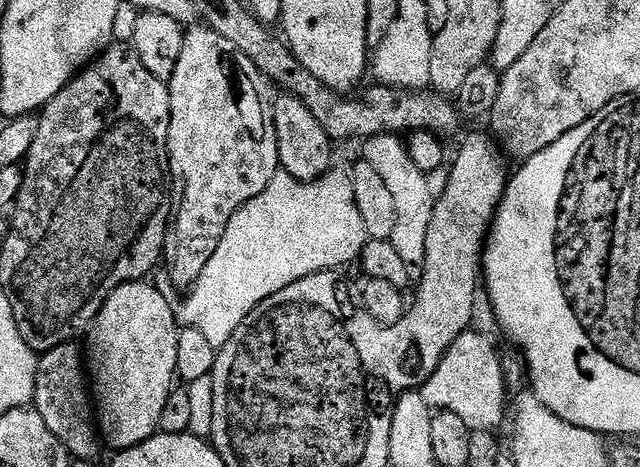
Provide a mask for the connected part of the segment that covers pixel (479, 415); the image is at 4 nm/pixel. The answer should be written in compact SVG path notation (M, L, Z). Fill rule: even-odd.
M470 330L459 334L459 338L455 338L453 345L446 350L435 374L421 385L419 391L423 401L432 410L459 414L474 433L489 432L499 427L505 420L507 393L502 359L502 353L497 353L496 346L483 333Z

